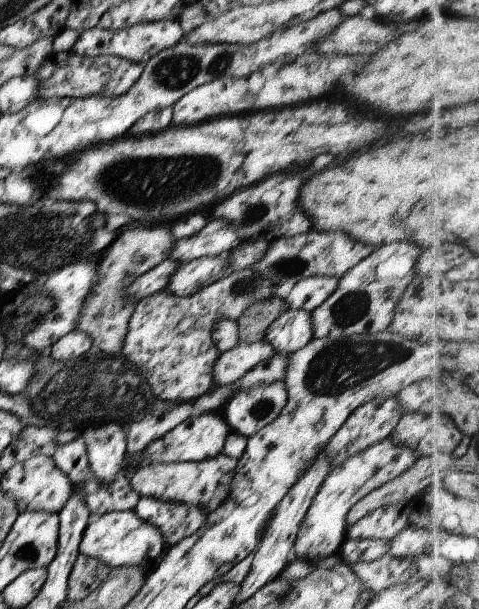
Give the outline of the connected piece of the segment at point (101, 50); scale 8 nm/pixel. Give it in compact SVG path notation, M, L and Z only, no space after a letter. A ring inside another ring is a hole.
M177 19L135 24L131 27L111 31L95 26L79 33L70 51L80 56L117 56L133 63L145 63L152 55L174 46L184 35Z

